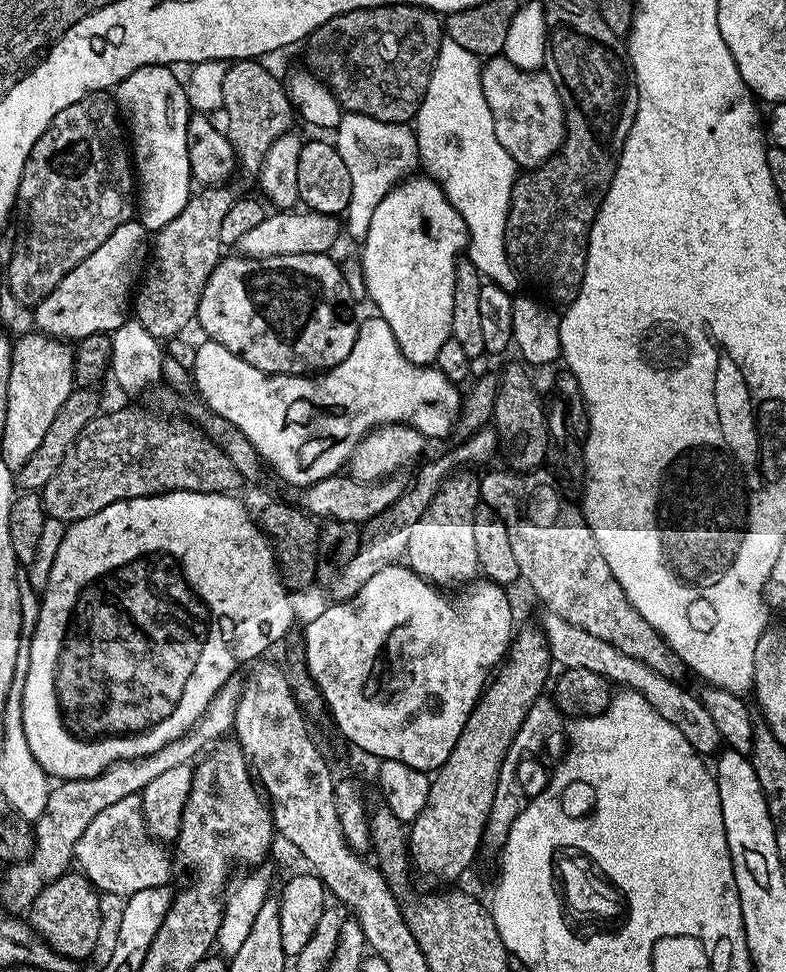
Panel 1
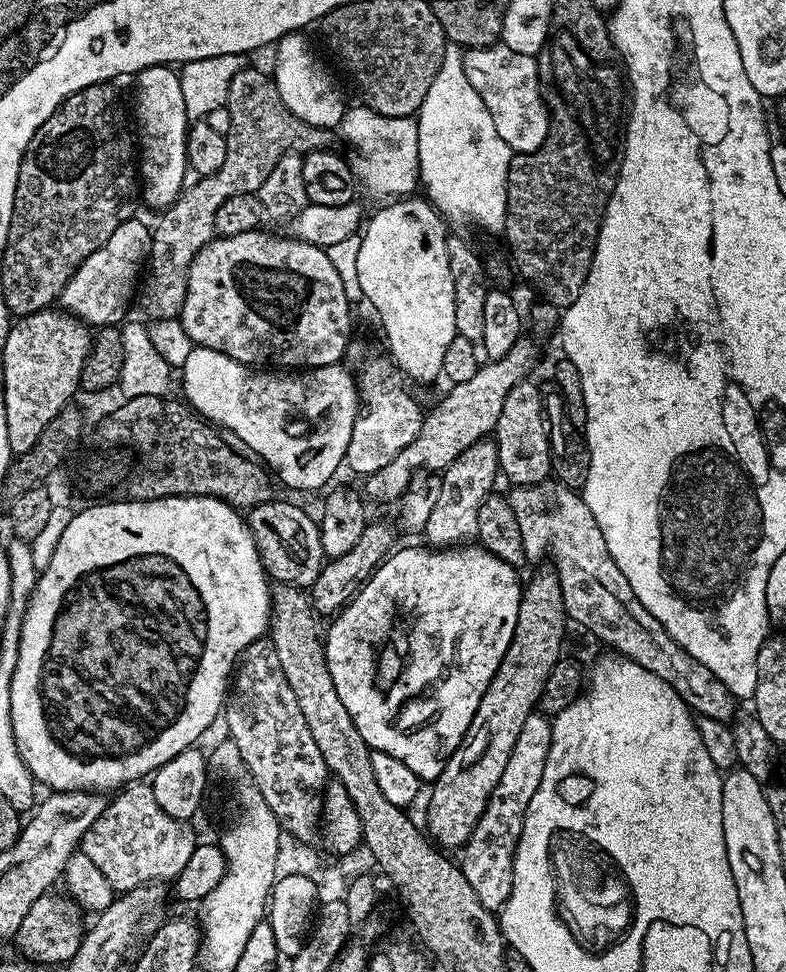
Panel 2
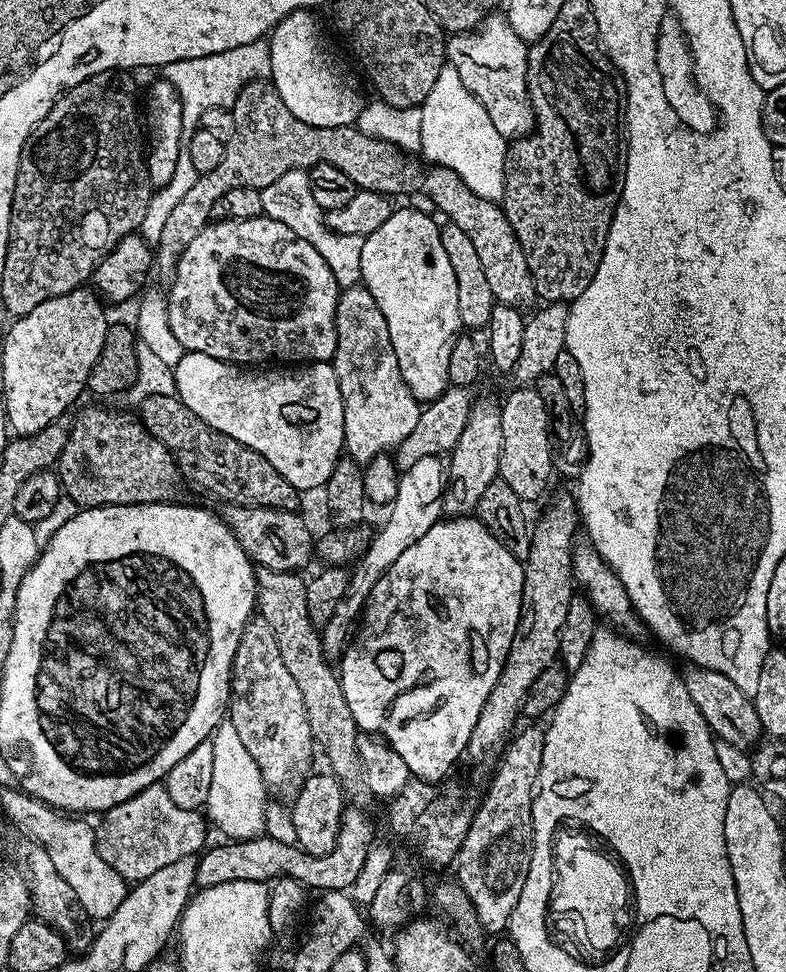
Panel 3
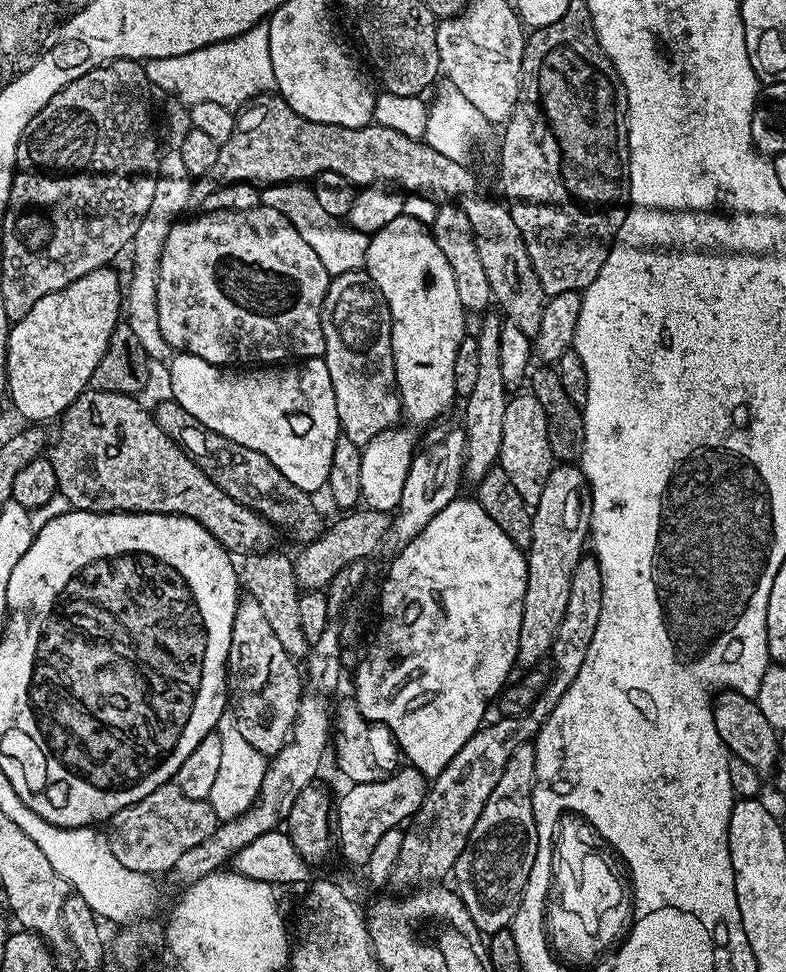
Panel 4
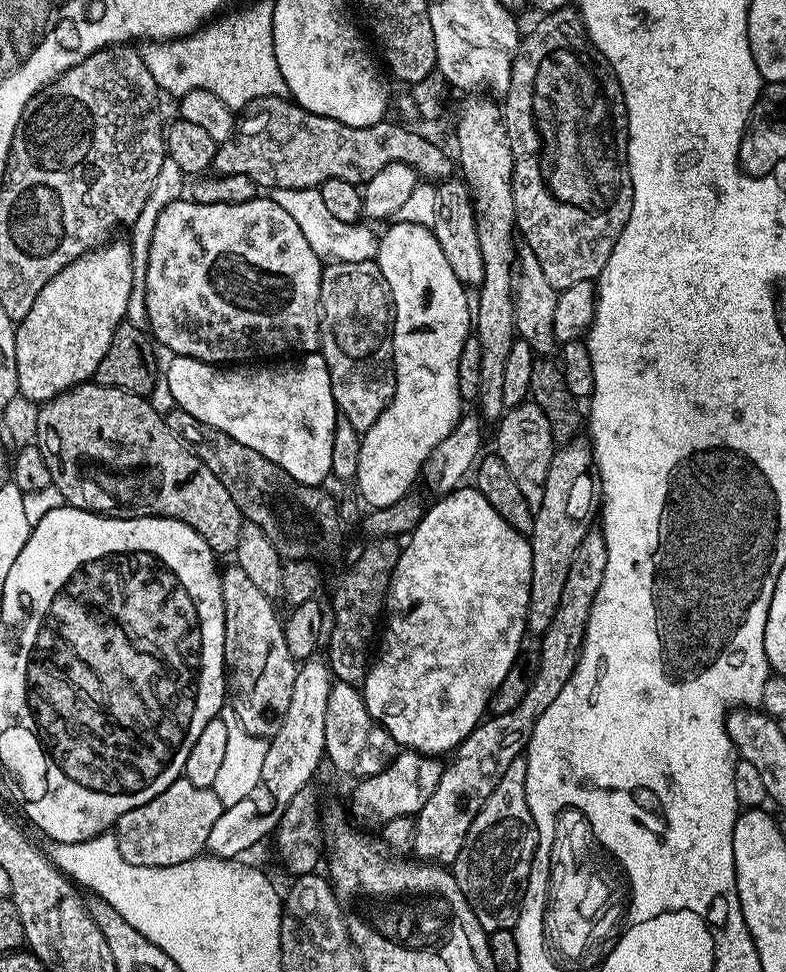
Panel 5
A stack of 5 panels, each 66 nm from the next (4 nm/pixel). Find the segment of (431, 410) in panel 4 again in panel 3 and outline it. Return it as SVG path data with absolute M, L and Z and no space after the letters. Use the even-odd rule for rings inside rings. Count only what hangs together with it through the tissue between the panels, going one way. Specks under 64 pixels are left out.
M414 206L397 207L374 234L364 237L360 271L363 287L374 294L374 302L378 302L378 310L386 318L390 342L394 342L394 354L398 354L398 370L402 370L406 386L421 402L436 400L449 387L450 350L462 328L458 318L458 282L454 282L454 269L442 247L441 225L435 224L432 218Z

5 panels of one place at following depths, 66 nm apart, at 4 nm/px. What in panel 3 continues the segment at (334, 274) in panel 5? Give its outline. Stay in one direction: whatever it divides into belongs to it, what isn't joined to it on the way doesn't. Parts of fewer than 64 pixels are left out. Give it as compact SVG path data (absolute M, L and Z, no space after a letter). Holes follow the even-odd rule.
M366 287L346 288L340 293L336 307L336 353L330 363L342 390L344 452L356 464L367 466L374 458L385 455L389 450L395 450L404 441L406 434L410 434L410 430L418 426L422 404L406 386L402 370L398 370L398 354L394 354L394 342L390 342L386 318L382 310L378 310L374 294L370 294Z

